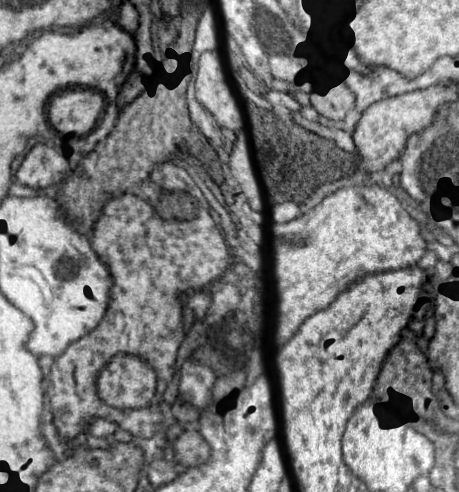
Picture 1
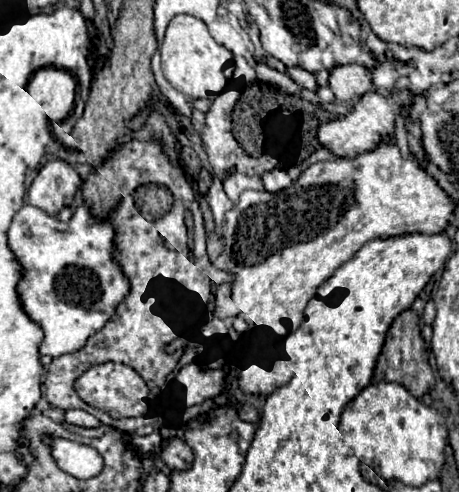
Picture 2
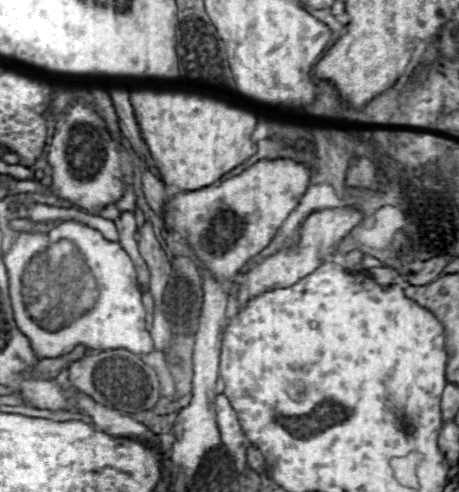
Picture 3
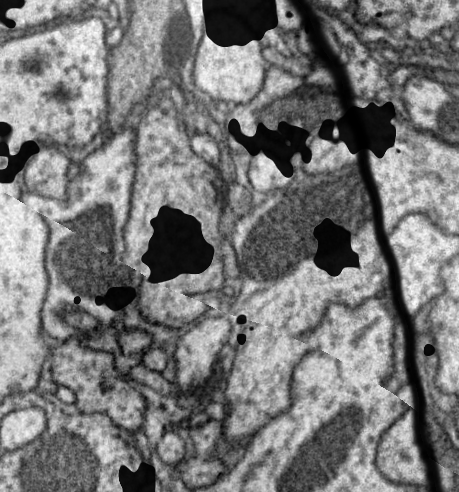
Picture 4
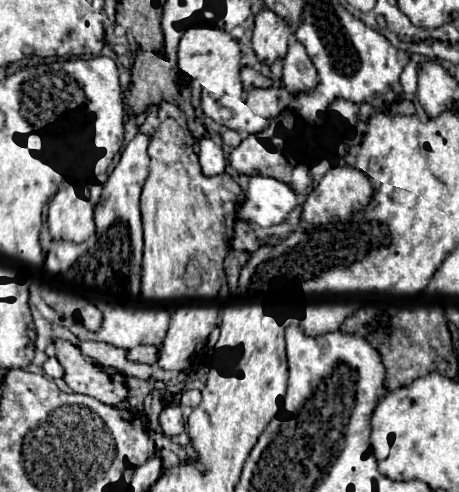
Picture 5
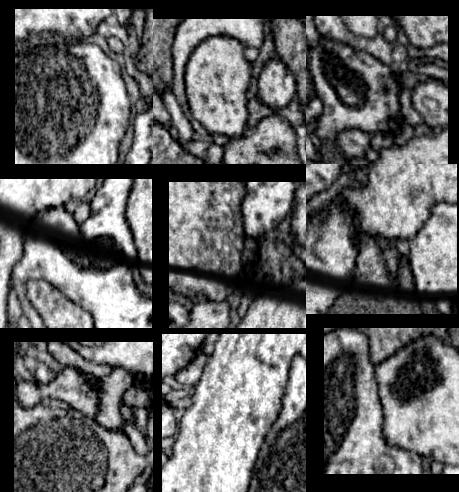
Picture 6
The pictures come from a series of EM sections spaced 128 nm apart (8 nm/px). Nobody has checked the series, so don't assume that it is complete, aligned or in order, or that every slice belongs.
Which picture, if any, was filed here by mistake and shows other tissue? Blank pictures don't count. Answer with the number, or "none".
3

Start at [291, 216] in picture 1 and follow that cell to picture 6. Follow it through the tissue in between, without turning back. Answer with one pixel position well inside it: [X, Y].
[269, 195]

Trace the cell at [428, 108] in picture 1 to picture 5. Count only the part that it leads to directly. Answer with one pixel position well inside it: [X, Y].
[342, 194]

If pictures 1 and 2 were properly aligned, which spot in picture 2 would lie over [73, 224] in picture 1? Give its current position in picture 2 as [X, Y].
[83, 246]

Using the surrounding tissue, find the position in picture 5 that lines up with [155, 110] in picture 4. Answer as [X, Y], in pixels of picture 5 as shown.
[160, 138]

